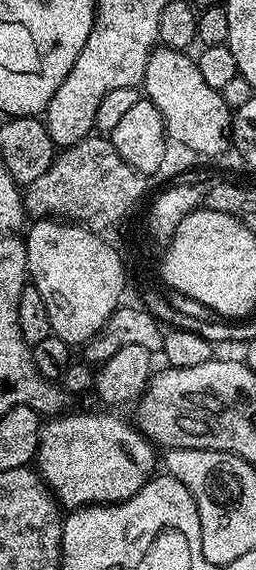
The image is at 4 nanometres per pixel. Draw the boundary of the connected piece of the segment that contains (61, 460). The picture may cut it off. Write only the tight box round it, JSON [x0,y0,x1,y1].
[35,411,159,509]

